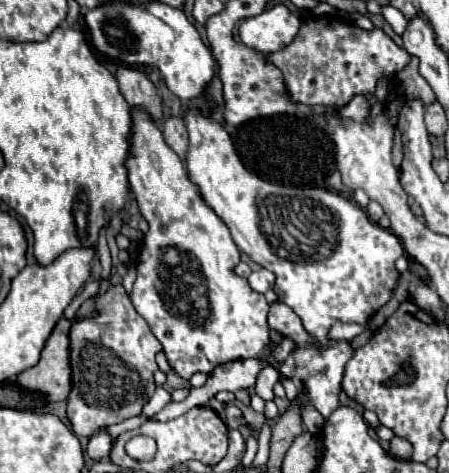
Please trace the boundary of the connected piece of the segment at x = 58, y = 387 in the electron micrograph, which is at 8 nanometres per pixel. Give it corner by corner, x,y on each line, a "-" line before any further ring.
60,320
48,336
36,366
20,372
16,384
28,392
46,396
48,402
60,402
70,392
70,366
68,366
68,330
72,320

